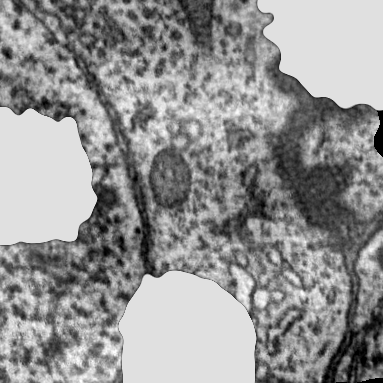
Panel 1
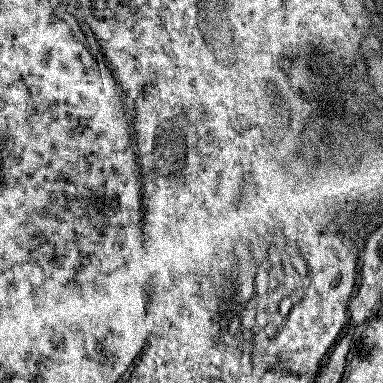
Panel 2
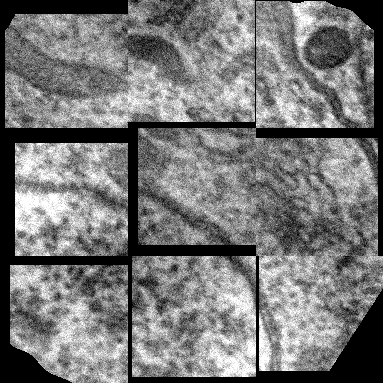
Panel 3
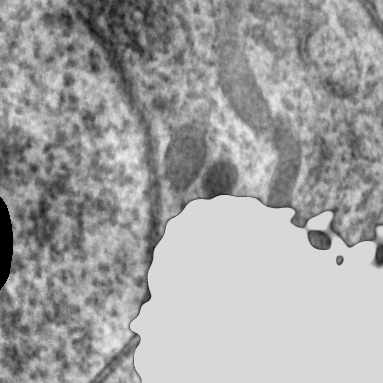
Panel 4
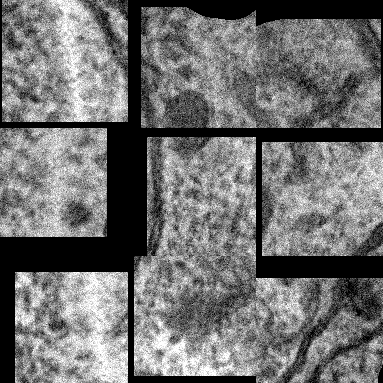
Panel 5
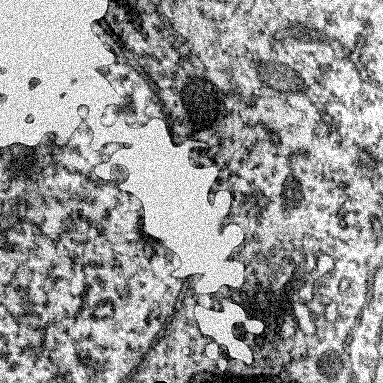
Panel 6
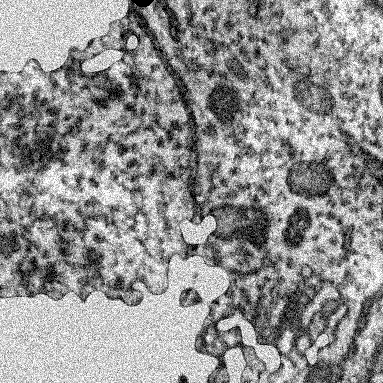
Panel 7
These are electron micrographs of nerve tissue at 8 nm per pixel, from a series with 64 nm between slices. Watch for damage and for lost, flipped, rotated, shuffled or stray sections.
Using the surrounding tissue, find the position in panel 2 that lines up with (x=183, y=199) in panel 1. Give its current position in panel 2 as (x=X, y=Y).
(x=180, y=182)

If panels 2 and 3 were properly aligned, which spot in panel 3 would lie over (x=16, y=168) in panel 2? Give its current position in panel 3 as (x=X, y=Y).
(x=43, y=305)

